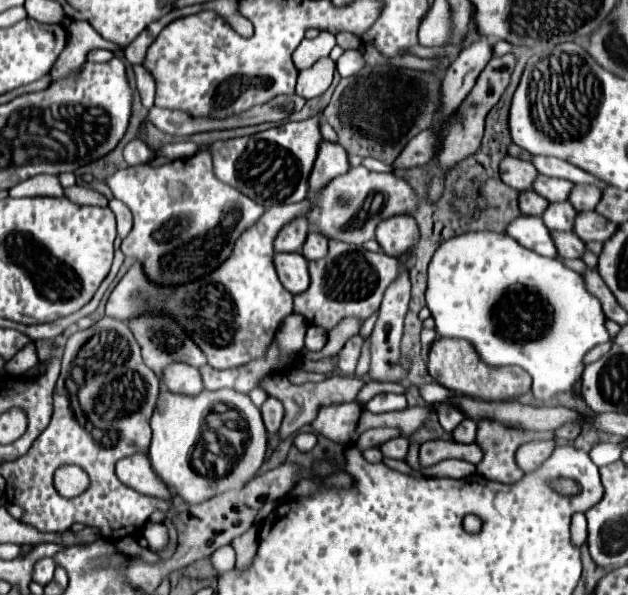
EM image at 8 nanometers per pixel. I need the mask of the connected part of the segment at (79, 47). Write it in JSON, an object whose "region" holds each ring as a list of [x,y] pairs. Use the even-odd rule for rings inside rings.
{"region":[[[72,22],[68,26],[68,44],[50,72],[52,82],[78,76],[82,66],[86,64],[88,52],[96,49],[123,50],[118,44],[102,38],[88,22]]]}

